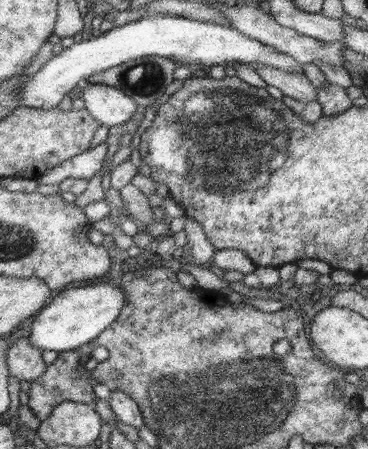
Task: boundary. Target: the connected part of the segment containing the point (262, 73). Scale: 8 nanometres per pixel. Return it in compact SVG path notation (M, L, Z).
M266 64L255 65L254 69L263 82L269 84L269 86L274 86L284 96L296 99L301 103L316 100L316 88L307 81L301 71L277 70L274 66L267 66Z

